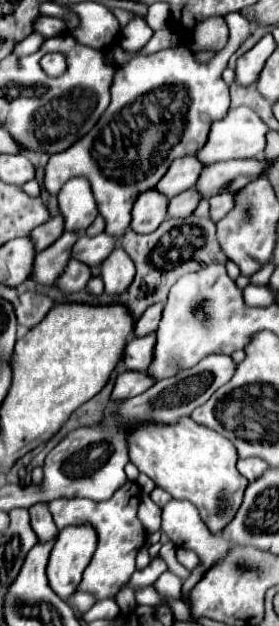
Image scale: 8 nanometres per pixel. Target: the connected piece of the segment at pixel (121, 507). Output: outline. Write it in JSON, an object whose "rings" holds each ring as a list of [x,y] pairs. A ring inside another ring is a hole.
{"rings":[[[125,481],[111,499],[105,501],[93,501],[93,499],[53,499],[49,503],[49,511],[53,515],[55,525],[67,527],[67,525],[81,525],[89,523],[95,527],[99,545],[97,551],[91,559],[91,563],[85,569],[85,579],[81,579],[77,591],[85,591],[95,595],[95,599],[107,599],[115,597],[119,587],[129,581],[129,575],[135,571],[135,555],[145,543],[145,529],[137,519],[137,505],[139,505],[139,495],[141,489],[135,481],[131,481],[131,491],[129,491],[129,481]]]}

